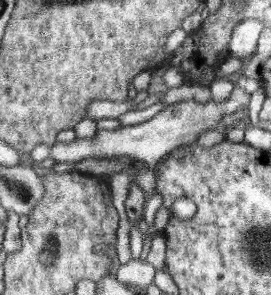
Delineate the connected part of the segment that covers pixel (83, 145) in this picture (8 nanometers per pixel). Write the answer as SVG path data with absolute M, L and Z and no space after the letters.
M234 87L230 97L222 103L210 99L208 103L198 103L198 101L187 100L176 102L158 112L154 117L132 126L120 127L120 129L100 130L94 139L77 138L68 143L56 142L51 147L50 157L57 162L66 161L72 163L88 158L100 158L127 156L135 158L146 164L148 168L157 168L162 160L171 157L178 149L188 147L196 143L200 133L212 128L223 128L222 116L225 114L236 113L238 109L244 109L244 105L250 103L250 93L244 89Z

